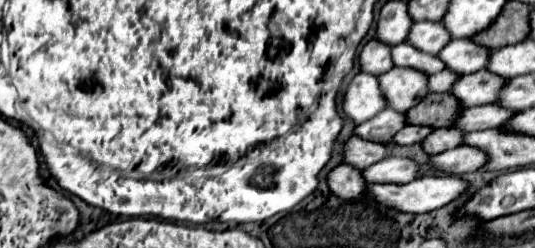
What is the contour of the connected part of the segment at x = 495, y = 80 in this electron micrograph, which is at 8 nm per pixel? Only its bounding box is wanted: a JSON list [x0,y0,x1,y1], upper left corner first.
[450,70,506,106]

